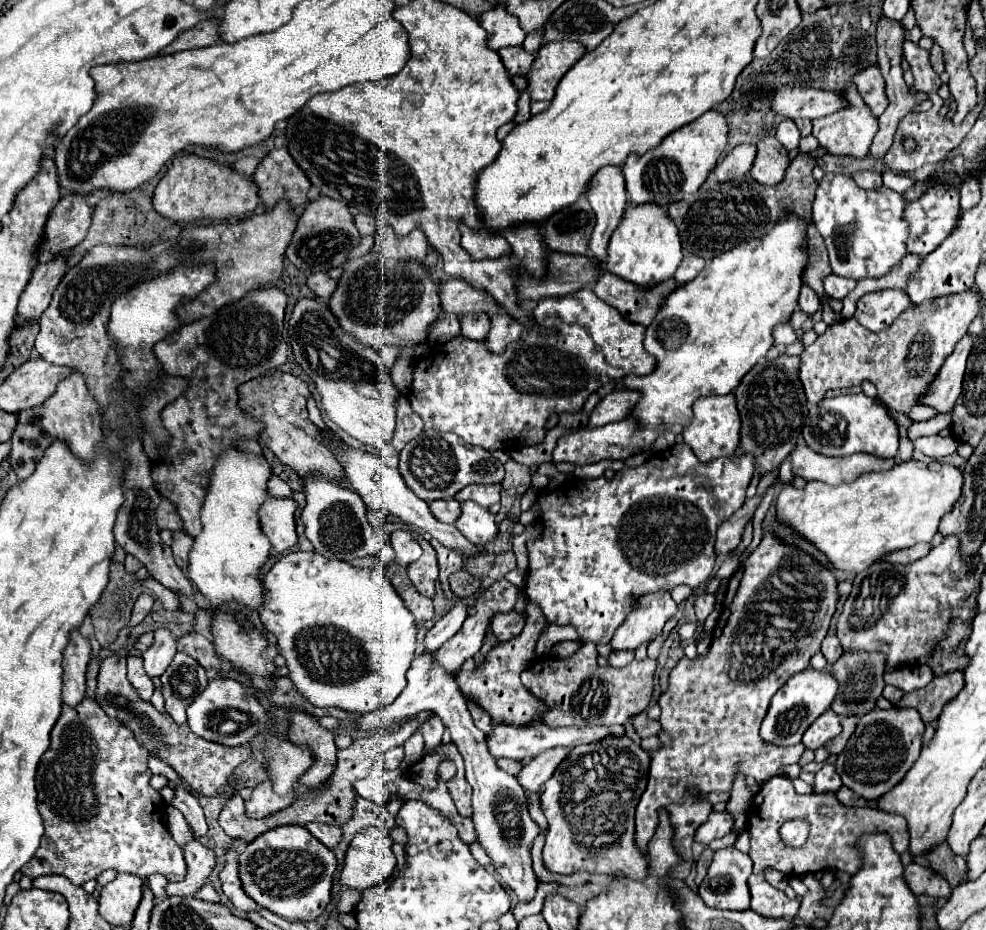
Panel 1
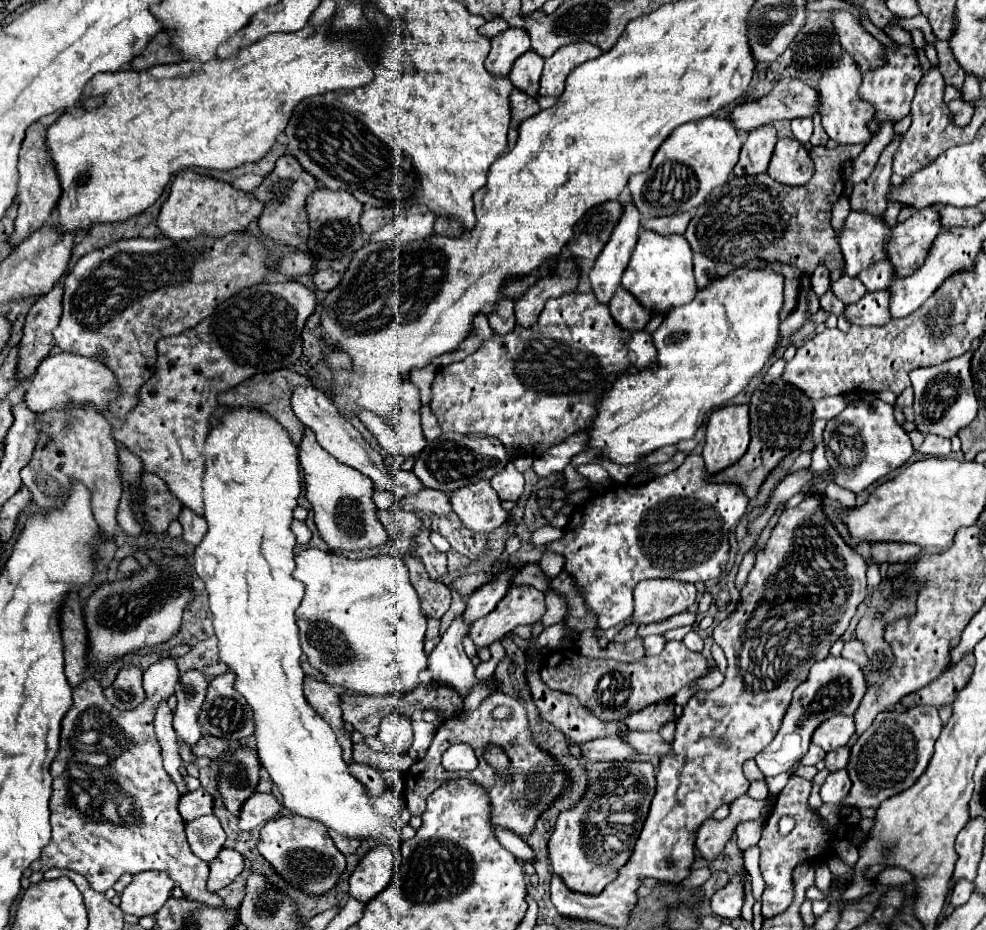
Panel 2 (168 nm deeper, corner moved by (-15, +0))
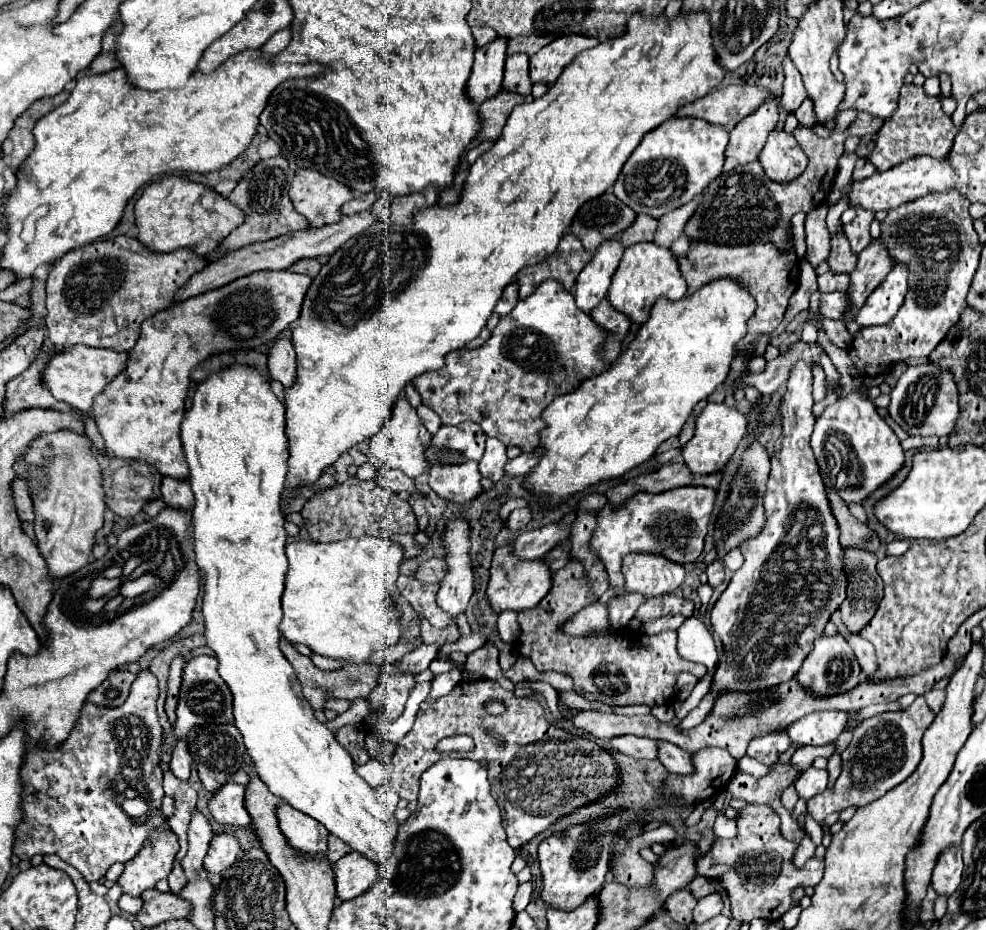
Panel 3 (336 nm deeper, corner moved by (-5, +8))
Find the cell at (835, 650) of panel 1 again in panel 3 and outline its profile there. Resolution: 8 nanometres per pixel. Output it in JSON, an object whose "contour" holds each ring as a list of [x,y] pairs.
{"contour":[[[852,634],[852,636],[848,638],[848,644],[852,646],[852,650],[854,650],[854,654],[856,654],[856,658],[858,658],[860,666],[862,666],[862,672],[864,672],[866,676],[878,670],[876,652],[874,652],[874,646],[872,646],[868,640],[864,640],[864,638],[858,636],[858,634]]]}

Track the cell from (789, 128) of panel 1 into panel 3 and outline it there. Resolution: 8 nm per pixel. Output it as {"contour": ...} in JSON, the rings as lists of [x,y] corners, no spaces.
{"contour":[[[790,56],[784,58],[782,66],[784,66],[784,90],[780,96],[780,104],[786,112],[796,112],[808,94],[802,84],[802,76],[798,76],[798,70],[794,68]]]}

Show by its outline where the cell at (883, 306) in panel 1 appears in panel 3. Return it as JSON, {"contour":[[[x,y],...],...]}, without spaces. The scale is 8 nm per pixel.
{"contour":[[[832,292],[832,294],[822,294],[820,298],[820,308],[818,312],[824,318],[832,318],[832,320],[840,320],[844,316],[848,308],[848,298],[844,292]]]}

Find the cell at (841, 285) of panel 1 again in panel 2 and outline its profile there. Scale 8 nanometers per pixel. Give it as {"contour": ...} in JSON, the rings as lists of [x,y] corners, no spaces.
{"contour":[[[842,274],[834,284],[832,284],[832,292],[844,302],[844,304],[854,304],[858,302],[864,294],[866,288],[858,278],[852,278],[848,274]]]}

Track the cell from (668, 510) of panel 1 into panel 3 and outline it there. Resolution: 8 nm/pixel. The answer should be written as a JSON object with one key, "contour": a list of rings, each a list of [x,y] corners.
{"contour":[[[682,486],[662,494],[640,492],[638,496],[622,504],[618,510],[606,504],[598,512],[598,530],[594,532],[590,546],[602,558],[610,578],[610,586],[614,586],[616,592],[622,590],[624,580],[620,572],[620,562],[628,552],[654,552],[678,564],[698,562],[698,558],[702,556],[708,516],[712,512],[714,498],[716,492],[712,488]]]}

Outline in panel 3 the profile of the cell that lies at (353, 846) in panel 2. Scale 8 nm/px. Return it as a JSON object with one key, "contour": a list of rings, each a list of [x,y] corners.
{"contour":[[[330,836],[330,840],[328,840],[328,852],[326,852],[326,858],[328,858],[328,862],[338,862],[342,856],[346,856],[350,852],[350,848],[342,842],[342,840],[338,840],[336,836]]]}

